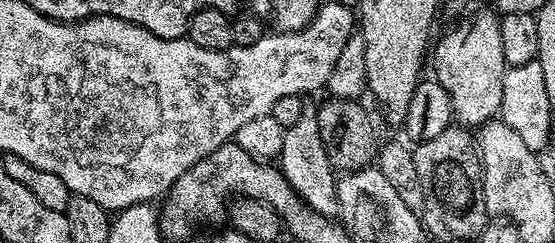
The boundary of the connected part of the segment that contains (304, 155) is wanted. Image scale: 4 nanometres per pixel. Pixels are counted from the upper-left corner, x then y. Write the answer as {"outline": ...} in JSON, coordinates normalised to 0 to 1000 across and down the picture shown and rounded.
{"outline":[[[551,424],[541,490],[532,514],[515,531],[512,605],[497,663],[519,753],[541,802],[548,840],[586,893],[611,889],[609,728],[602,679],[591,654],[591,621],[584,621],[584,572],[577,572],[573,453],[564,428]]]}

